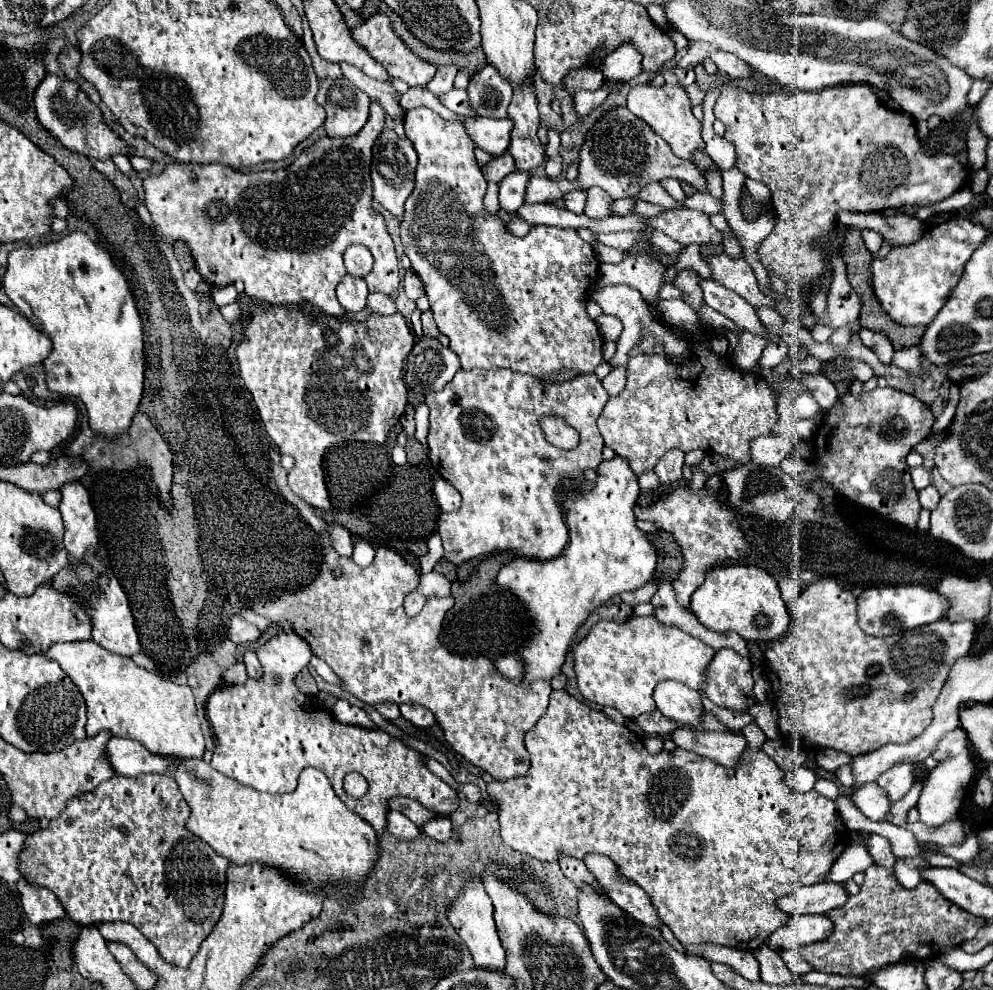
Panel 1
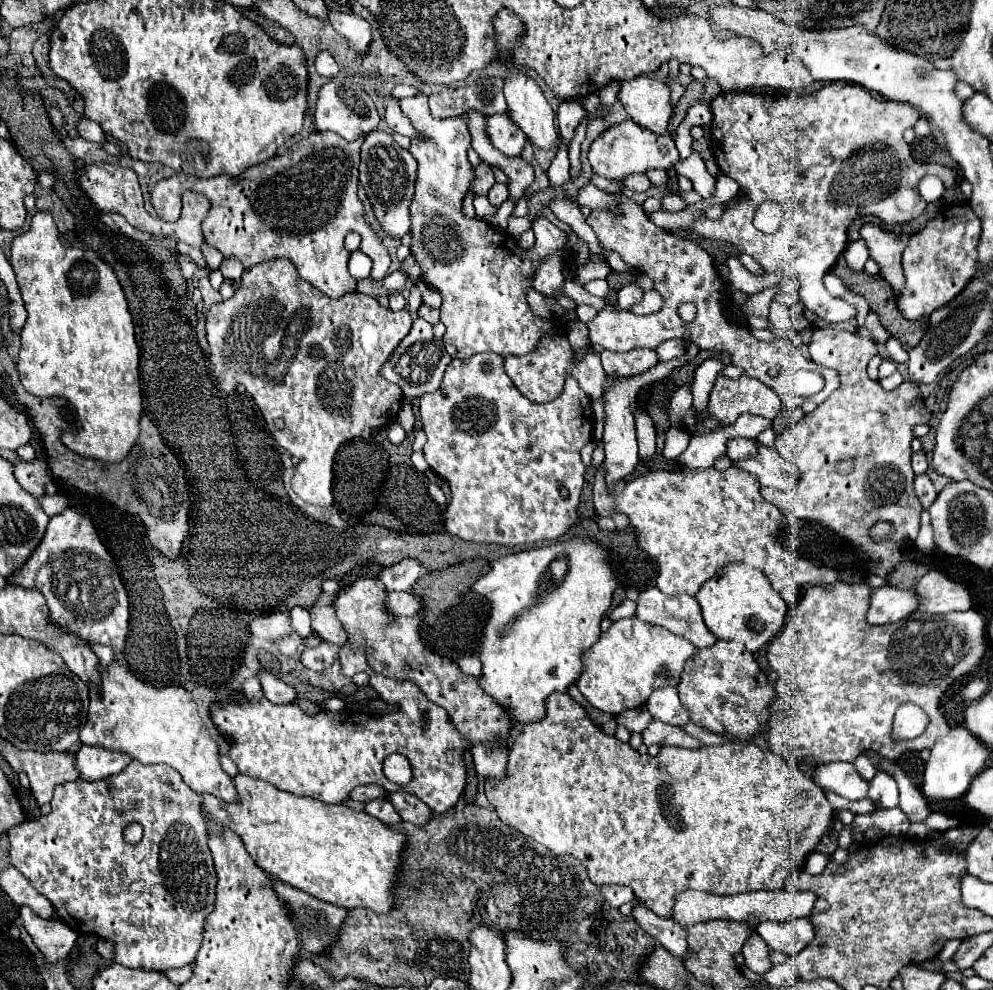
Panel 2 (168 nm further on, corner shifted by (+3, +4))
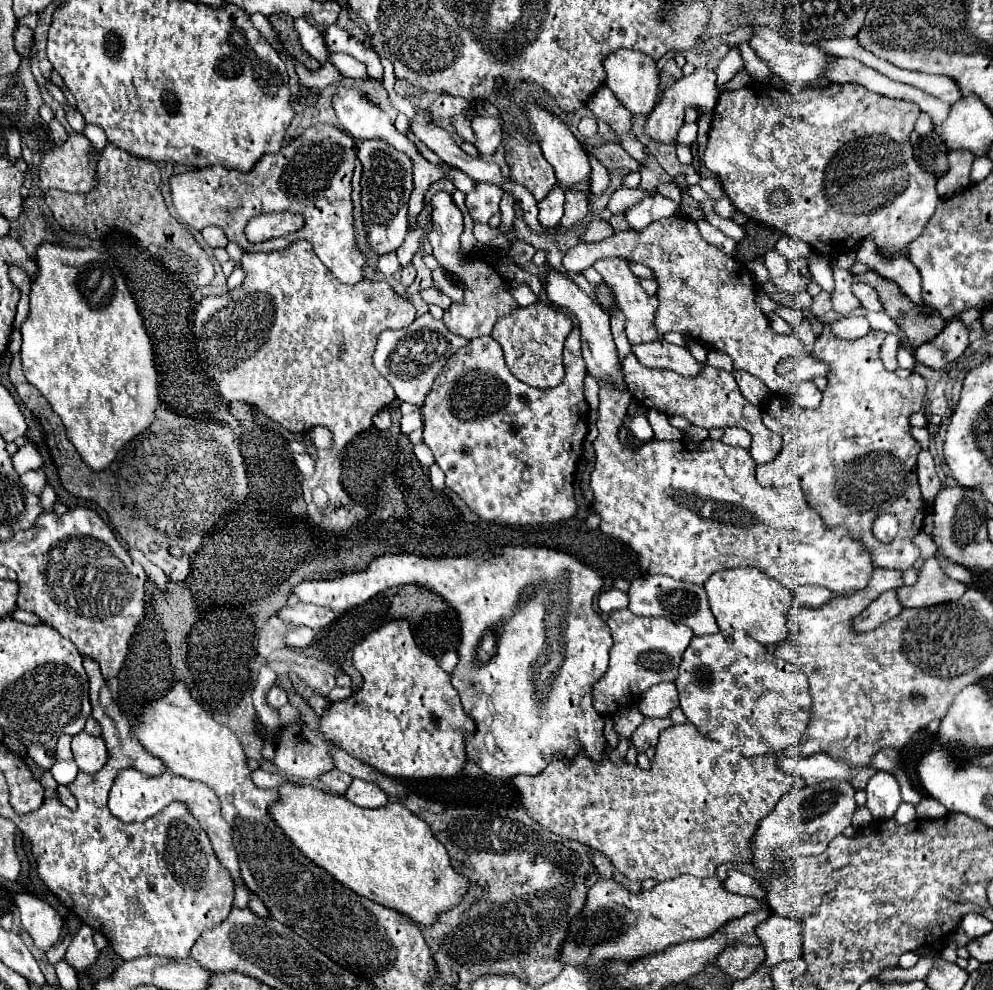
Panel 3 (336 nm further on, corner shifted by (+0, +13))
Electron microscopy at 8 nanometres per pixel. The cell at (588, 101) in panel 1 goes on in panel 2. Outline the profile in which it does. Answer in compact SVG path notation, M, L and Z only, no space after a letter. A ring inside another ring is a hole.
M561 143L551 167L547 169L547 177L551 181L551 187L563 187L569 181L569 157L567 157L567 145Z

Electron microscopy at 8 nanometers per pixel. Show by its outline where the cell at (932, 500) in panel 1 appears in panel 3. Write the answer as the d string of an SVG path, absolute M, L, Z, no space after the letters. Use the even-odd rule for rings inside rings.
M922 450L918 454L918 462L916 462L916 474L918 474L918 482L920 482L920 490L922 490L922 498L926 504L932 504L934 496L940 490L940 480L934 468L934 460L932 454L928 450Z

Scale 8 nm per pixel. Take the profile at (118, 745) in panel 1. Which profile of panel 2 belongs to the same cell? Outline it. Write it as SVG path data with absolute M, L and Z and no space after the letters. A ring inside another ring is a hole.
M83 743L79 745L75 753L75 763L77 763L77 769L81 771L79 777L85 781L99 781L113 773L121 773L129 761L131 757L125 753L109 751L109 749L93 747L93 745L83 745Z

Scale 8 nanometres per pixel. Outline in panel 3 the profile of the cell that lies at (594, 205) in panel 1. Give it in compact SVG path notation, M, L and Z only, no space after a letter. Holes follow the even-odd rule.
M670 216L652 222L644 230L616 230L600 242L582 244L580 248L570 248L562 260L562 266L566 268L566 272L584 272L596 260L606 256L620 256L624 260L640 262L654 272L654 280L658 282L658 300L660 300L660 306L654 314L654 330L660 336L668 332L680 332L680 334L688 332L694 340L726 352L734 360L736 370L750 372L752 376L760 378L772 392L778 394L788 394L798 382L814 380L814 358L808 356L802 340L798 336L774 334L768 328L766 316L760 312L760 308L754 302L754 294L756 294L754 280L746 270L746 266L734 260L732 256L724 254L716 246L708 244L700 236L696 222L684 220L682 216Z

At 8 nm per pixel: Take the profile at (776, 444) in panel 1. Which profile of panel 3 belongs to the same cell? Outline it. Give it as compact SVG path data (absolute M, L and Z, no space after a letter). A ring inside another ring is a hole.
M724 428L724 436L722 442L728 446L742 446L746 450L750 450L752 446L752 436L748 432L744 432L742 428Z

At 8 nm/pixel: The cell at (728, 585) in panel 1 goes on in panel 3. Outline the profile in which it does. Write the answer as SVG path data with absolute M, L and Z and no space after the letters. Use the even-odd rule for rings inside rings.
M726 568L712 574L706 584L710 610L722 632L744 630L760 644L768 646L782 642L788 634L788 612L792 606L792 594L780 582L772 580L758 568Z

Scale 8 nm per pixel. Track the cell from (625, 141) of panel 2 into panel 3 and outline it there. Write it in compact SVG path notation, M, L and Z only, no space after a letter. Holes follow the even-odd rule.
M696 70L692 76L686 76L686 78L680 78L674 86L670 86L662 100L656 104L656 108L652 110L652 114L648 116L646 124L644 124L644 134L650 136L654 142L660 142L660 144L676 144L676 136L678 136L678 130L684 122L684 110L686 106L698 106L698 108L708 108L708 110L714 110L718 102L718 90L716 90L716 74L712 70Z

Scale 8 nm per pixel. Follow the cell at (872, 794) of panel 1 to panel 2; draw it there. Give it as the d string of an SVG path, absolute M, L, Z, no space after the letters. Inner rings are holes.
M833 761L823 763L813 769L813 781L827 791L833 791L845 799L863 799L867 797L869 783L857 773L853 763L847 761Z

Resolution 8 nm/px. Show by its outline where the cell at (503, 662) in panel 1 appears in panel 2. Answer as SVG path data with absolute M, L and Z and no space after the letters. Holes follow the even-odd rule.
M475 655L457 659L457 665L461 665L461 671L467 673L467 675L475 675L475 677L481 675L481 661L479 661L479 657L475 657Z

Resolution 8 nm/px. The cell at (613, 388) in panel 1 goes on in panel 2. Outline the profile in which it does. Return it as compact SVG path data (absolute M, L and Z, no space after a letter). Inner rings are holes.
M635 349L629 353L603 351L601 363L605 367L605 373L625 377L625 375L639 375L643 371L649 371L659 363L659 357L653 349Z

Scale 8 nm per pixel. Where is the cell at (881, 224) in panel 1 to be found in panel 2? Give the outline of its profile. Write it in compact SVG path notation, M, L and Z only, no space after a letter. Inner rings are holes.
M865 223L861 227L861 237L867 241L869 257L879 263L879 275L895 289L895 293L903 291L905 275L901 267L901 255L909 241L909 235L893 235L877 225Z

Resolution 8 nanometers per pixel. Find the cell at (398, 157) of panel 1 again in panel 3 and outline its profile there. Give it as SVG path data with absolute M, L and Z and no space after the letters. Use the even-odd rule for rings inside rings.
M362 140L358 146L358 160L364 166L362 172L362 218L370 236L370 246L378 254L394 252L402 246L408 222L408 200L414 190L412 160L408 154L396 150L386 140Z

